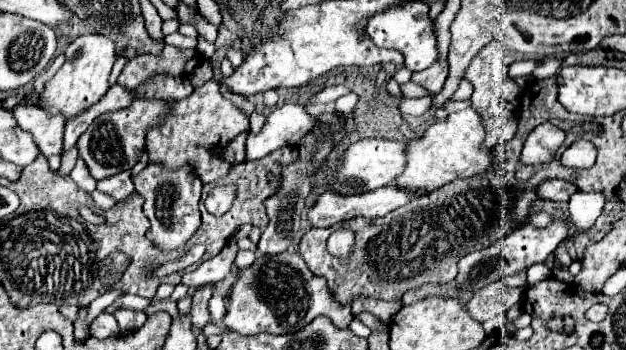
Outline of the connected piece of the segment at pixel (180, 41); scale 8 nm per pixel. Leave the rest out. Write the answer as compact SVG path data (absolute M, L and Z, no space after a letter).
M174 32L174 34L166 36L164 42L166 42L166 44L172 44L172 46L176 46L176 48L196 48L196 42L198 42L198 40L196 40L196 38L188 38L188 36L180 34L180 32Z

